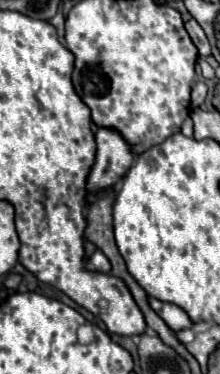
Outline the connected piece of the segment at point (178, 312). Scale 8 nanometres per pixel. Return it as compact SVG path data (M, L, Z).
M150 297L150 305L152 309L166 321L166 325L172 331L180 331L180 329L190 329L194 327L192 319L188 319L188 313L182 307L176 307L174 303L160 303L158 299Z

